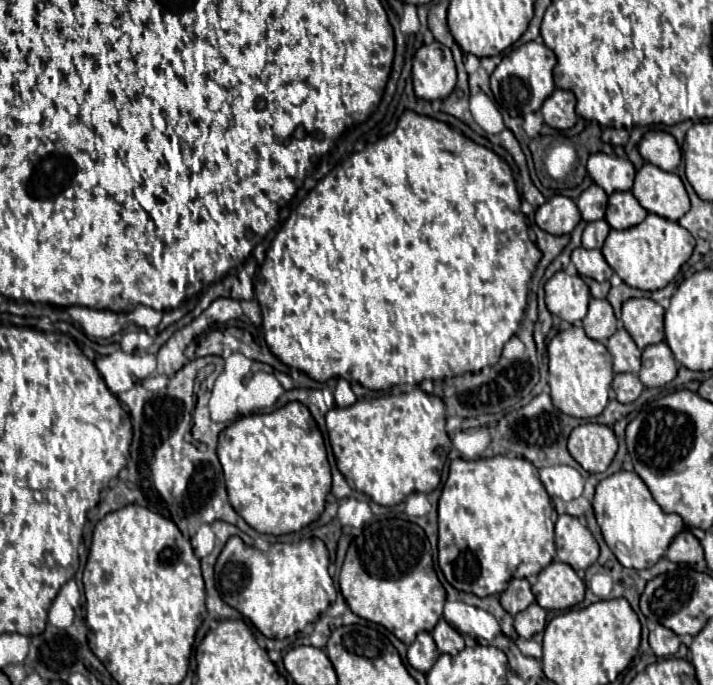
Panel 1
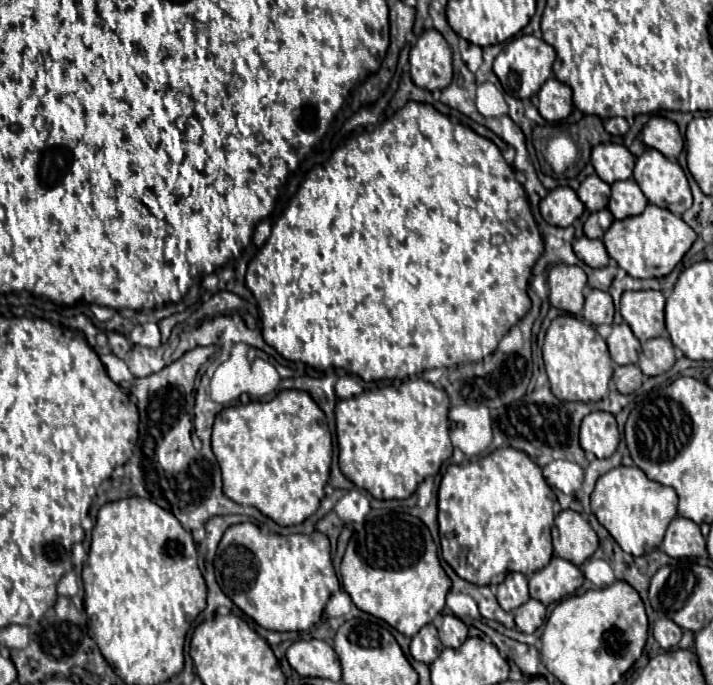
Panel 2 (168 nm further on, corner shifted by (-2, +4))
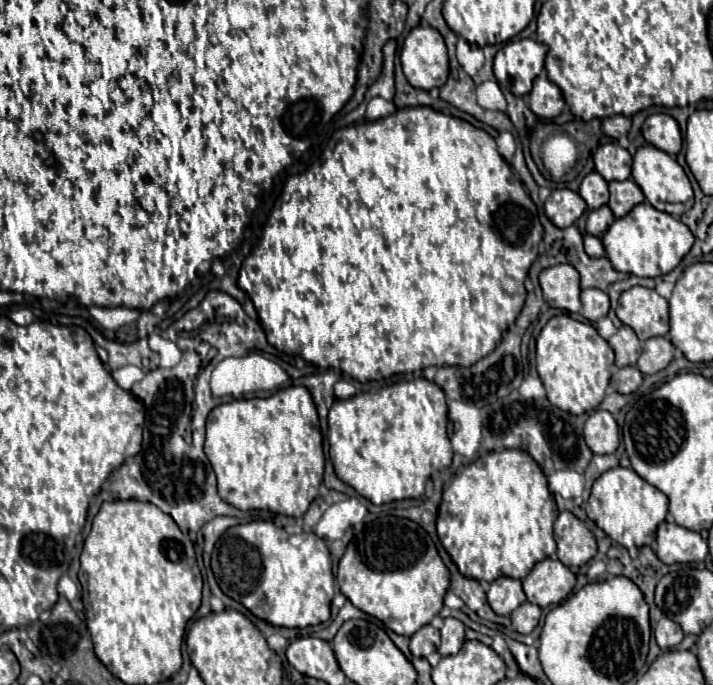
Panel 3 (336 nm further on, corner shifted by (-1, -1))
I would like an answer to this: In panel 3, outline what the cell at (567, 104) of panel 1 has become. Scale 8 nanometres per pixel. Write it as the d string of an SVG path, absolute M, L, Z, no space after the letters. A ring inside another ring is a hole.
M542 72L534 80L534 88L530 92L530 108L540 118L556 118L562 114L566 102L560 88L548 80L546 72Z

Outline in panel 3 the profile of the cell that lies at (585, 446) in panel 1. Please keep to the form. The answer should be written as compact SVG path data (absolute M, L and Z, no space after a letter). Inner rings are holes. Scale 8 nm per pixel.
M596 410L584 424L584 440L594 454L612 454L620 442L616 420L606 410Z

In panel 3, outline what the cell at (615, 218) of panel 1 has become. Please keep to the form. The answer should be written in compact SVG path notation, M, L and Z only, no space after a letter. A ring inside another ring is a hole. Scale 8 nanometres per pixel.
M624 180L624 182L610 182L610 210L614 212L616 218L626 216L634 206L642 204L646 198L640 190L640 186L634 180Z

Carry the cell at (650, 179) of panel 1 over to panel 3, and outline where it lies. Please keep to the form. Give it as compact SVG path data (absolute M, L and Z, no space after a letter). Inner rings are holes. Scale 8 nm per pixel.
M646 144L646 146L640 146L634 154L634 166L632 166L632 180L642 188L646 200L656 208L656 210L662 210L662 212L668 212L672 214L674 218L680 218L688 206L692 204L692 186L690 186L690 180L684 172L684 168L672 158L668 156L666 152Z

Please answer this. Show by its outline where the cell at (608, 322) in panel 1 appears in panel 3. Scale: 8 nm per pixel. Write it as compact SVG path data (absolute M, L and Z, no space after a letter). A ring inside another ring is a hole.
M588 288L582 290L582 310L580 314L590 320L596 322L598 318L606 316L610 310L610 302L608 302L608 294L606 292L598 292L598 288Z

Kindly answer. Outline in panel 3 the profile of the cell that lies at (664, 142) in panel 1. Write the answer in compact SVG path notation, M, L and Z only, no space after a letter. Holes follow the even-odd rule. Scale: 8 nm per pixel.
M654 114L648 116L642 124L642 134L648 144L656 146L658 150L676 156L682 148L682 136L678 122L668 114Z

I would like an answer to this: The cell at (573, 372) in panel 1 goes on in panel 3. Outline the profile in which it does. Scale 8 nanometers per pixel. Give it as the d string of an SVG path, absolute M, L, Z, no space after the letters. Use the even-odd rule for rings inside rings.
M568 314L554 316L540 332L536 340L536 368L538 376L546 388L548 400L574 414L584 414L594 410L608 388L610 382L612 348L604 338L598 336L592 324L578 322Z

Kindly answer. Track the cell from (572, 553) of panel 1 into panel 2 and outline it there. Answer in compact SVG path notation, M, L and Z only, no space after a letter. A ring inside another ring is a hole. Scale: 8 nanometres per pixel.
M561 511L553 525L555 553L575 565L585 563L597 551L597 533L577 511Z

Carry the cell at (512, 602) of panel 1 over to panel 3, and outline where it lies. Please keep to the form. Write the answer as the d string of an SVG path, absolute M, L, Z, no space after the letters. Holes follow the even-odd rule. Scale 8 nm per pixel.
M508 576L494 580L486 596L488 596L488 604L492 606L492 610L500 616L508 616L514 608L526 602L522 582L516 578L508 578Z

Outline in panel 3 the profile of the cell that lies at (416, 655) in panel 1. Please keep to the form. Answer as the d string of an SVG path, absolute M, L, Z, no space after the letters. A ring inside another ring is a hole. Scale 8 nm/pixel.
M426 624L410 638L410 652L416 658L426 658L438 648L438 644L440 644L440 632L430 624Z

